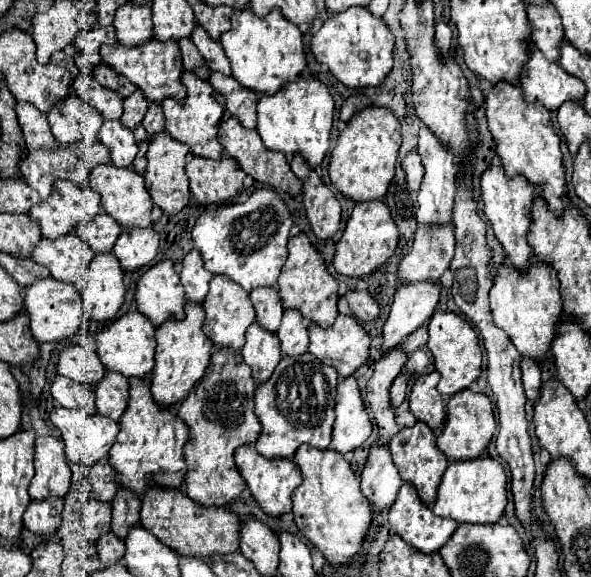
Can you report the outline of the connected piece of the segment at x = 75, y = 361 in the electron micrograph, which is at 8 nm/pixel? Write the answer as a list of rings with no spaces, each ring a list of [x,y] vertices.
[[[69,345],[61,351],[59,357],[59,375],[69,377],[81,385],[93,385],[91,389],[97,387],[99,379],[105,375],[103,363],[99,363],[99,357],[95,351],[89,351],[81,345]]]

